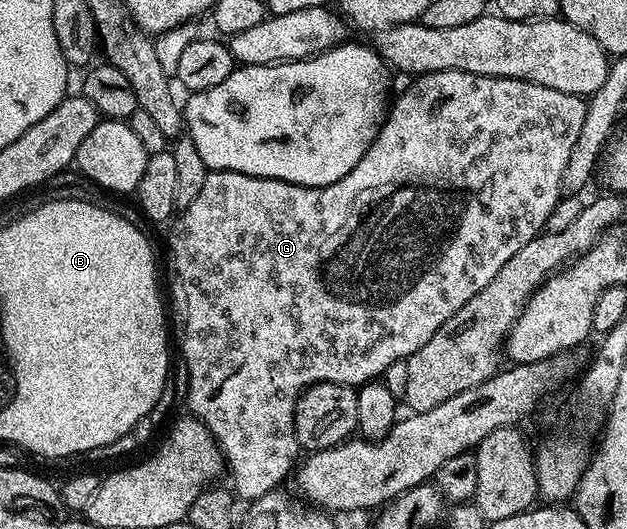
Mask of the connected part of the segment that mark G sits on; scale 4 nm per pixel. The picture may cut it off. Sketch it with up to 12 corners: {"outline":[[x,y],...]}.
{"outline":[[422,73],[343,179],[172,222],[245,503],[562,198],[587,105]]}

